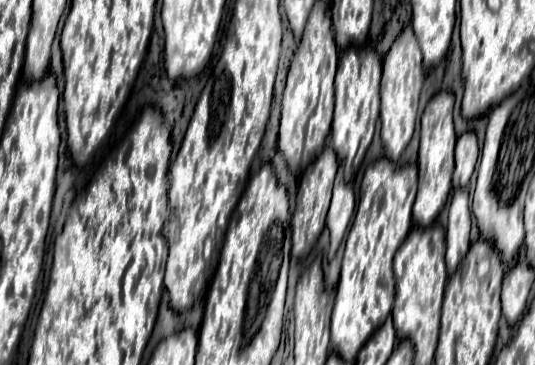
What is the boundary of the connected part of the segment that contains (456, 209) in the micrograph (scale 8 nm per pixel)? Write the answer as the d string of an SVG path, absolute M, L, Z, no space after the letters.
M454 189L452 205L450 205L450 221L446 231L446 267L448 273L454 275L460 261L466 257L470 249L470 201L468 189Z

